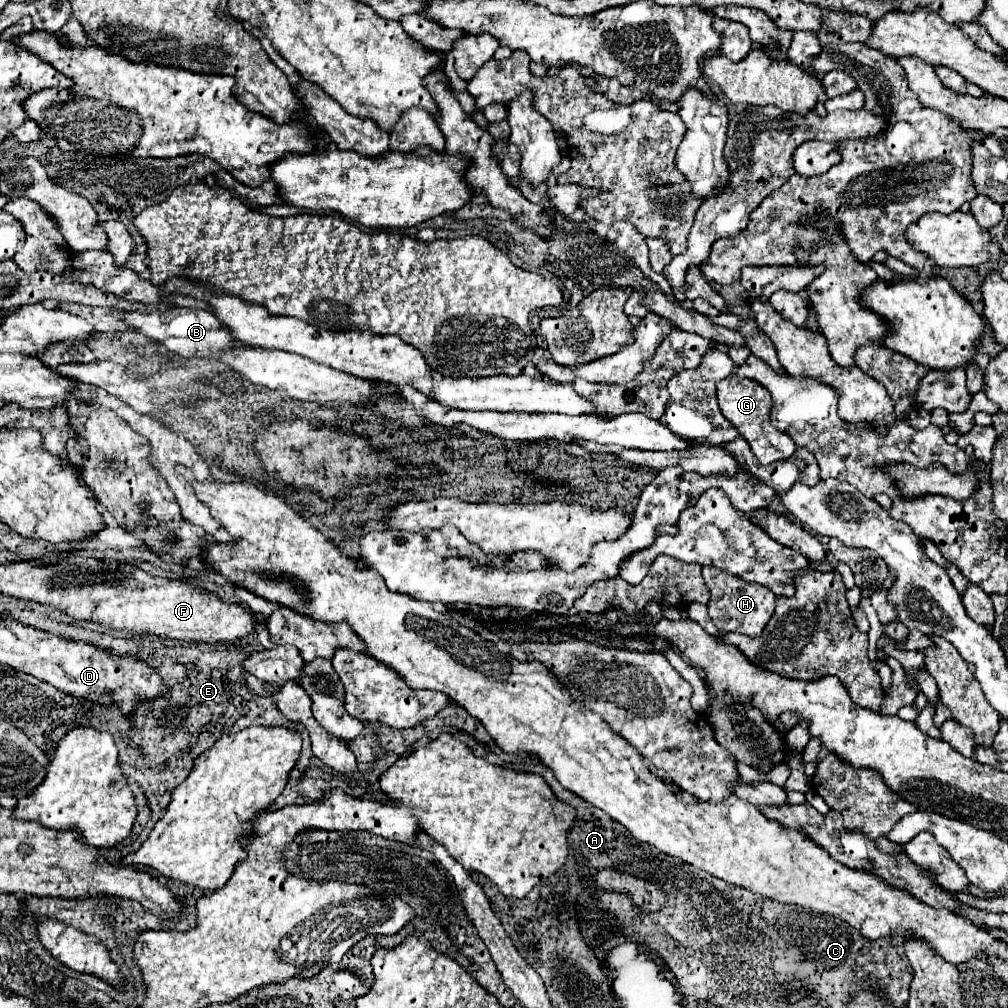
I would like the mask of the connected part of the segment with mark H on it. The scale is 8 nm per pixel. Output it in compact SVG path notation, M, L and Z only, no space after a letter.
M712 565L702 567L702 575L704 575L704 581L710 589L708 611L710 611L714 625L718 627L718 631L722 635L726 635L730 631L736 631L736 633L742 633L748 637L762 635L766 623L774 615L774 605L776 605L774 593L766 591L766 587L762 587L758 583L746 583L746 581L738 579L736 575L720 571L718 567L712 567Z

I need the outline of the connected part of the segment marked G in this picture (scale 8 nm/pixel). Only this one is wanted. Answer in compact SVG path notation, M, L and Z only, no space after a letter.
M732 373L730 377L718 381L716 385L716 399L720 405L722 415L738 429L738 433L748 441L752 453L756 455L756 459L762 465L770 465L774 461L784 461L790 459L796 451L794 441L790 439L790 435L778 431L772 423L770 423L770 411L772 411L772 397L770 391L766 387L762 387L758 381L754 379L740 379L736 373Z

